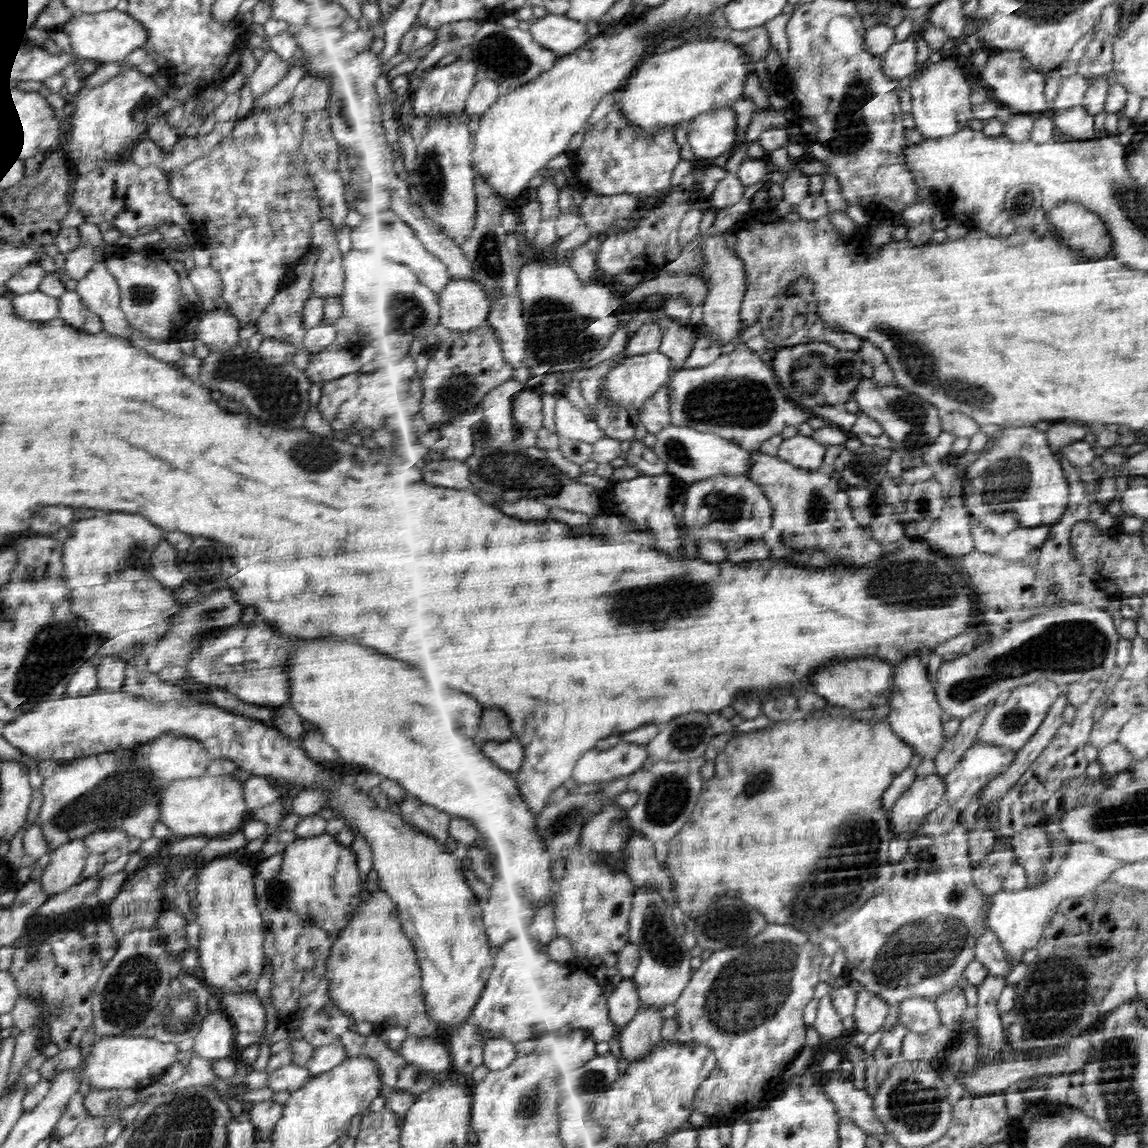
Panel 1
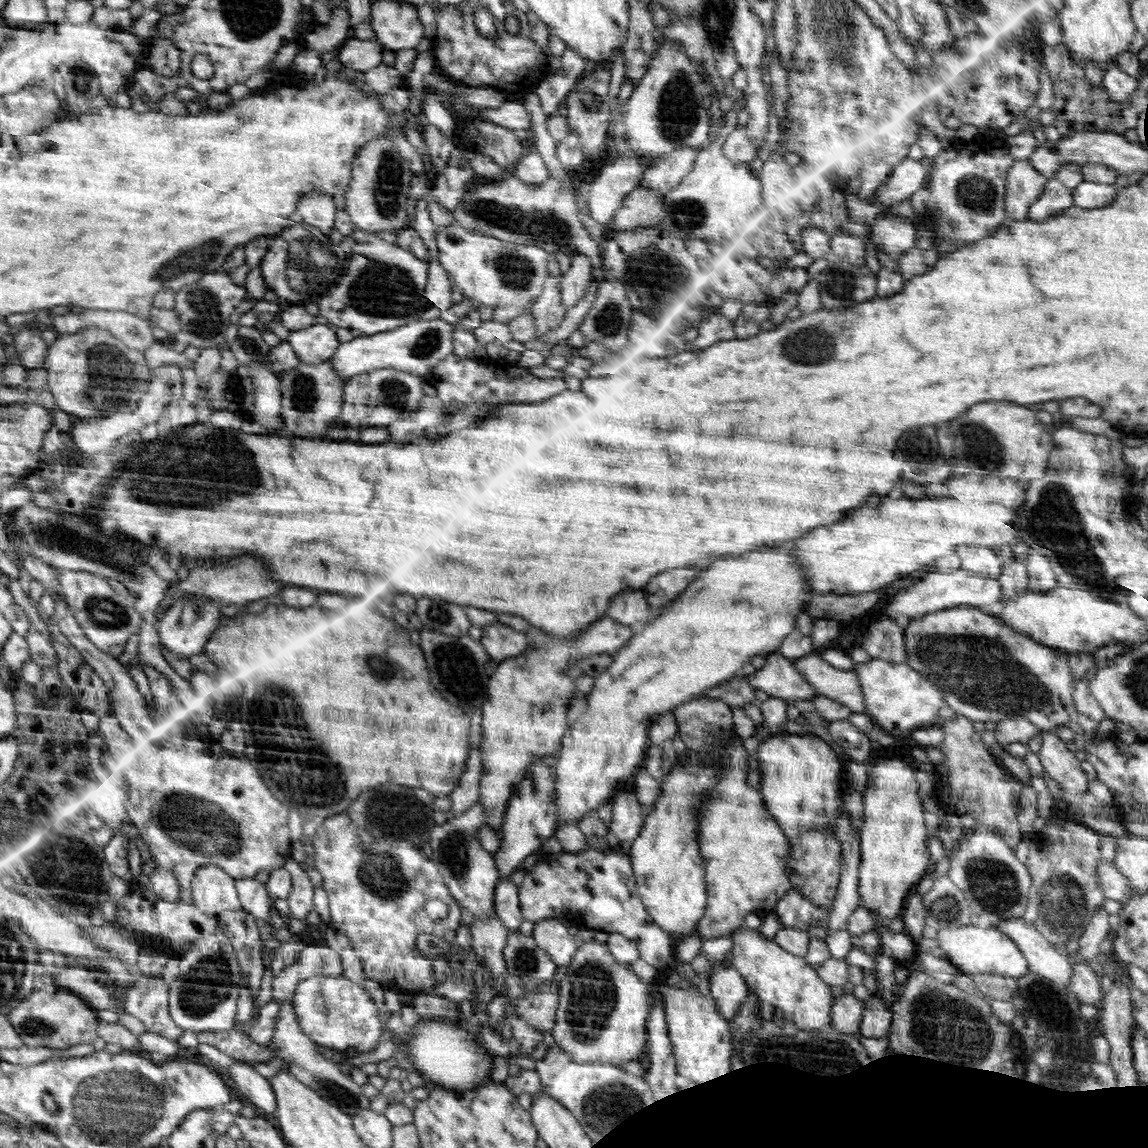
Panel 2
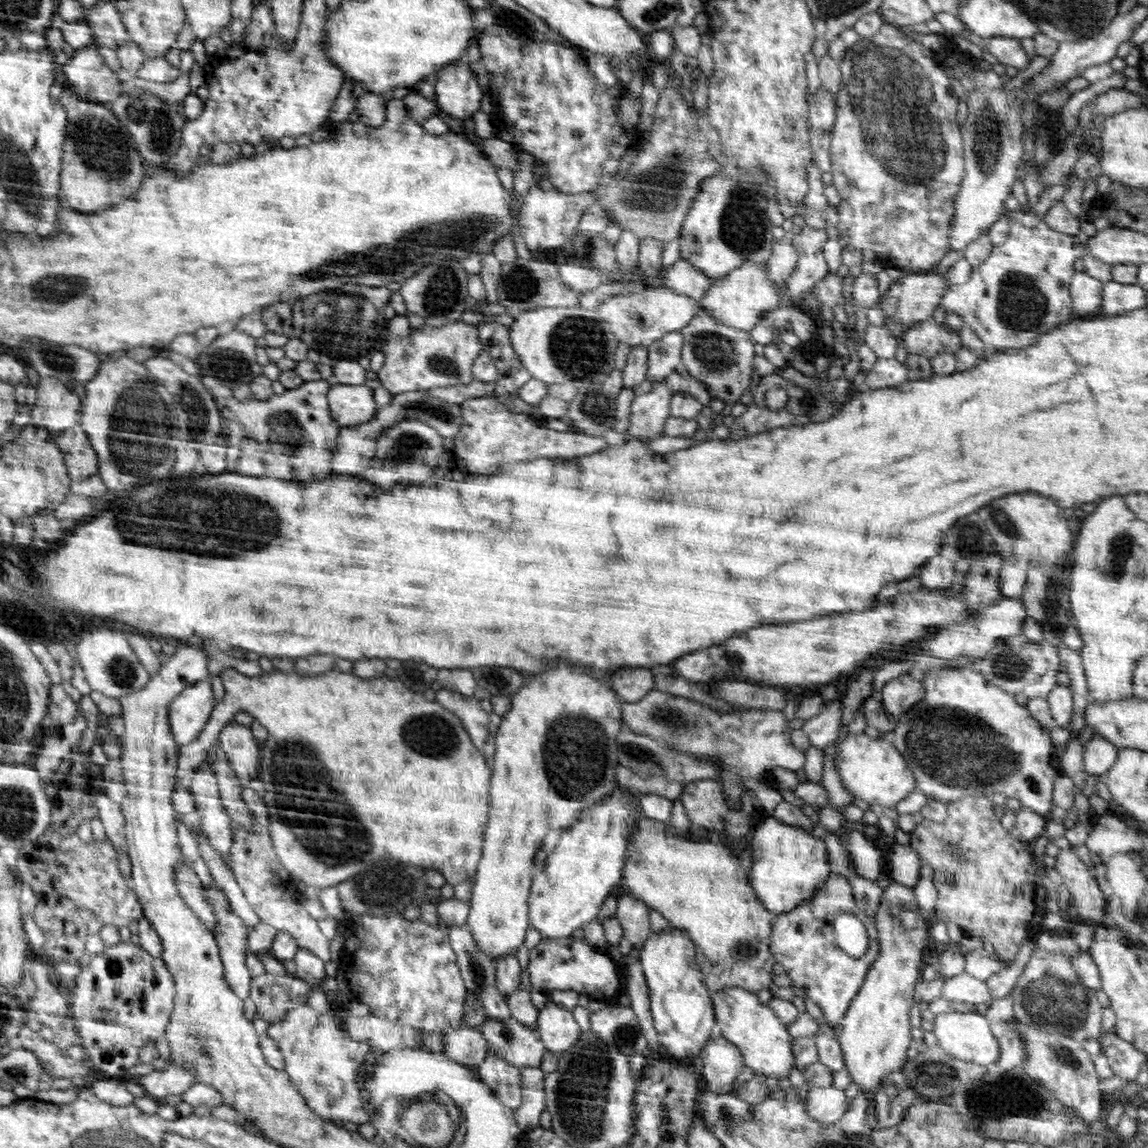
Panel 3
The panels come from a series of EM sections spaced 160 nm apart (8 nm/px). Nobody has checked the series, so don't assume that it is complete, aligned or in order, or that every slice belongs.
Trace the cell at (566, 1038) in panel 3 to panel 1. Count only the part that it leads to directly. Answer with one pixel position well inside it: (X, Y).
(577, 1048)

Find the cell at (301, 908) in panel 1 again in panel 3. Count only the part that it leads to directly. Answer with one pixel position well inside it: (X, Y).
(789, 865)

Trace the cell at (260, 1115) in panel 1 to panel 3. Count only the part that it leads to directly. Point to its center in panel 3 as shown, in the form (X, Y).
(827, 1106)

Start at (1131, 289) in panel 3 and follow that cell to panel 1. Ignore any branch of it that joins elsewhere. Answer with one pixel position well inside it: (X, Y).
(71, 311)

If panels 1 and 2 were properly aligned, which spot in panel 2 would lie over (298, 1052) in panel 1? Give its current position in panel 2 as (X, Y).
(826, 940)

